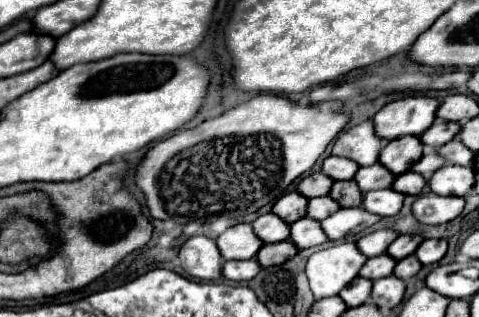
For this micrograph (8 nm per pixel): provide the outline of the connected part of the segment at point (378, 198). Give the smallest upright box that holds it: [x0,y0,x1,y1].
[363,189,405,217]

